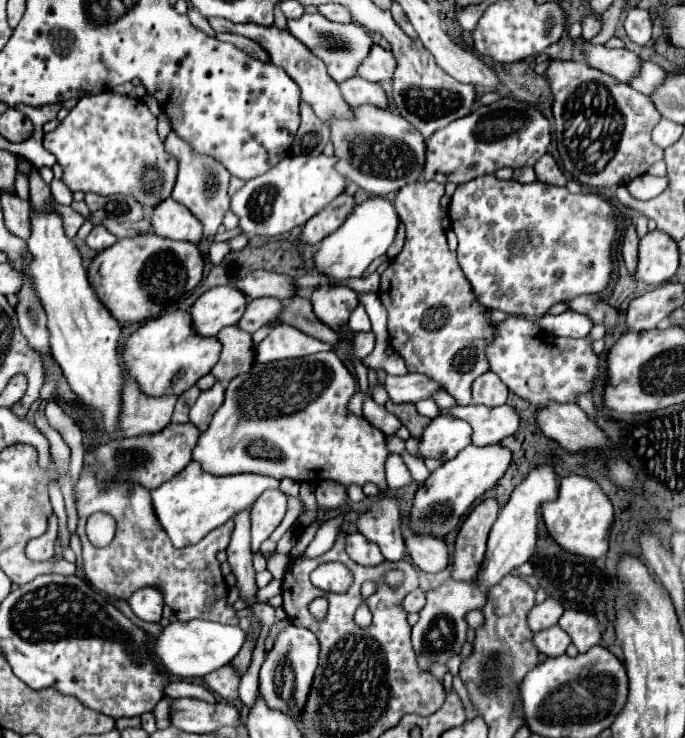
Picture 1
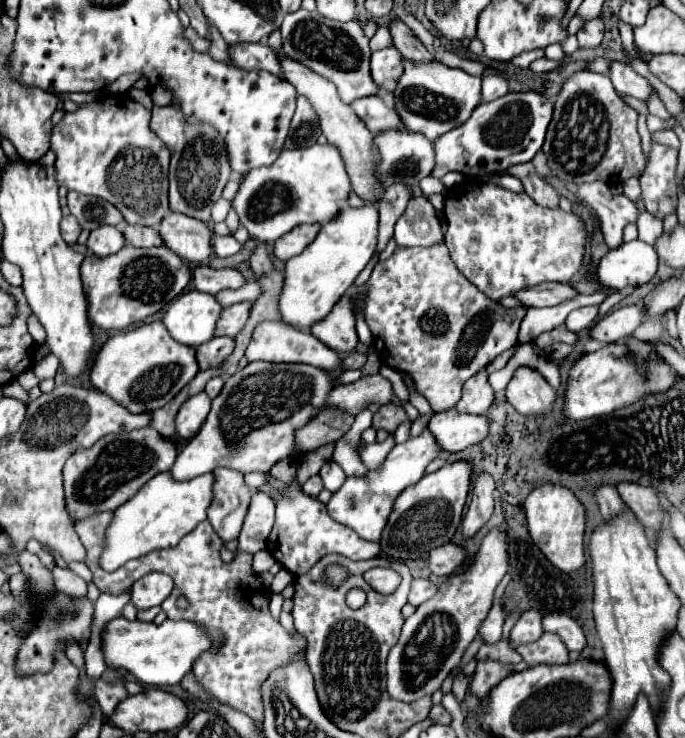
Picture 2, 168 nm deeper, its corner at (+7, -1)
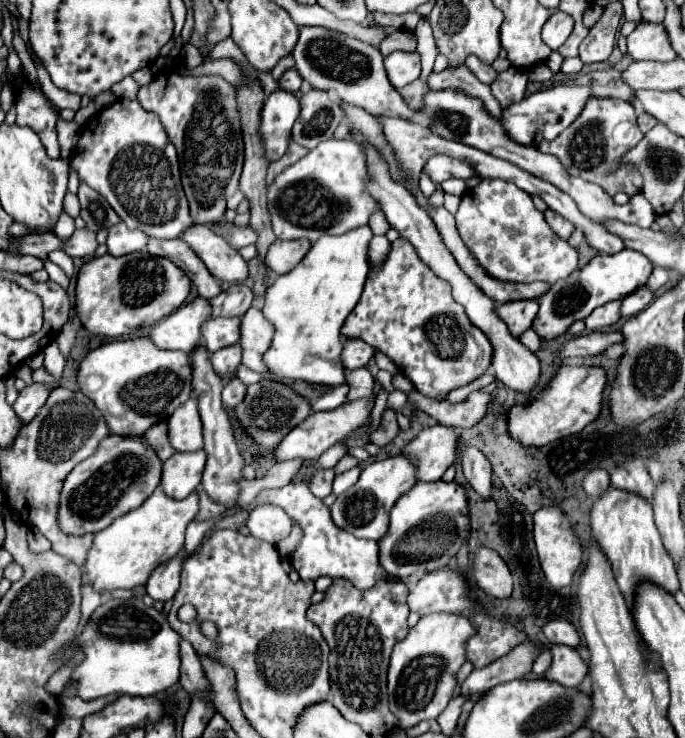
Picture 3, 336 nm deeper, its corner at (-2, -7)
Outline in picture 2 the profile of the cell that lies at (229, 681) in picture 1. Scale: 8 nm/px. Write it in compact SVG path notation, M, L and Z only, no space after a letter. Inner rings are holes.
M100 512L94 518L84 518L74 524L80 542L86 548L86 566L92 572L92 582L100 592L108 594L124 594L132 588L132 582L142 578L148 572L164 572L174 580L172 594L162 602L162 610L170 620L194 620L204 624L210 634L224 634L226 642L212 656L200 656L196 666L192 668L200 686L214 696L218 702L248 714L252 720L264 718L264 708L260 702L260 684L268 678L268 674L284 664L306 646L306 640L296 634L290 636L272 616L268 608L268 600L264 598L264 586L258 576L252 574L252 554L236 554L230 564L220 560L222 542L218 534L212 530L212 524L202 522L188 536L180 540L178 546L168 550L158 550L146 554L144 558L126 562L116 572L100 570L100 554L104 550L104 534L114 518L114 512ZM178 596L186 596L190 606L180 612L176 608Z

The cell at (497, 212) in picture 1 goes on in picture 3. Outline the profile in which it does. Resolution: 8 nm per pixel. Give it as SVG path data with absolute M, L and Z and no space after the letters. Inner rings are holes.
M483 178L461 196L455 214L457 230L477 262L497 280L505 282L547 282L553 284L577 270L577 250L561 240L545 222L543 212L533 206L527 192L505 180Z

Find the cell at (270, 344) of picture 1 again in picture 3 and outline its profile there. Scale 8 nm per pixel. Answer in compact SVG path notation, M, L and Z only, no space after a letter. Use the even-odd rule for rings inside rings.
M249 308L241 316L241 338L239 344L243 348L243 364L263 376L267 376L265 364L263 364L263 354L271 344L273 338L273 326L263 318L261 310Z

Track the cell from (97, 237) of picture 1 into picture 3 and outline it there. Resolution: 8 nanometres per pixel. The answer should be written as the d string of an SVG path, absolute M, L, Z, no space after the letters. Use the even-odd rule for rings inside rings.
M123 222L115 224L113 228L109 228L109 236L107 236L107 248L109 254L113 256L123 256L123 254L131 254L137 250L143 250L147 246L147 236L141 230L129 230Z

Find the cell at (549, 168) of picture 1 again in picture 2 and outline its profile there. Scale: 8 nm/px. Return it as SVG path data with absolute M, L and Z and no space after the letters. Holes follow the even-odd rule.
M532 162L528 164L520 164L520 166L512 166L508 168L510 174L518 176L524 184L524 192L540 206L546 206L546 208L556 208L558 206L558 192L554 190L552 184L548 184L540 174L538 170L534 168Z

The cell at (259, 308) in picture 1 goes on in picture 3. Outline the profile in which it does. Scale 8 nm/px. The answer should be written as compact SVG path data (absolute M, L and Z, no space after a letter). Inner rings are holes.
M215 318L201 326L201 336L209 352L217 352L225 346L239 342L239 318Z

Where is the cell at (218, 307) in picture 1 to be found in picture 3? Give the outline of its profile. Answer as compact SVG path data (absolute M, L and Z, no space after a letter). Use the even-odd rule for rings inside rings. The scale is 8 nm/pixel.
M203 298L181 306L165 320L155 324L149 332L149 340L163 350L191 352L201 344L201 324L211 318L211 306Z

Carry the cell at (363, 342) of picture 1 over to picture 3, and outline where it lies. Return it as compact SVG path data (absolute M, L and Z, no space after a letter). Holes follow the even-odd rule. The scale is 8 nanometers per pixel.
M367 368L359 370L345 370L345 376L349 380L349 394L347 400L363 400L365 396L373 396L373 376Z

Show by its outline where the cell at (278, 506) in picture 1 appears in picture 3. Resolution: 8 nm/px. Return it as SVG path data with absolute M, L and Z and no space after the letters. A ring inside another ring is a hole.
M255 506L247 518L249 532L269 544L277 544L291 532L291 520L279 506Z

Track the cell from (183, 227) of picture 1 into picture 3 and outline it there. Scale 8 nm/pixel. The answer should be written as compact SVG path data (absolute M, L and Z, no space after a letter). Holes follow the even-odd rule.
M197 224L185 230L181 234L181 240L185 240L193 248L193 252L203 260L215 280L223 280L223 284L247 280L247 262L241 258L239 252L229 248L227 242L217 236L211 228Z

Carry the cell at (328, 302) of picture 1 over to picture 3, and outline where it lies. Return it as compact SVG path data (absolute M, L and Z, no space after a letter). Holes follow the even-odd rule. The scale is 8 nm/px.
M345 340L341 360L343 360L345 368L363 368L369 364L373 354L375 354L375 350L369 344L365 344L363 340Z

